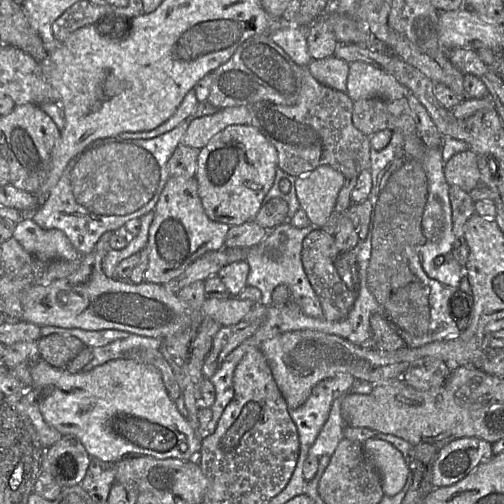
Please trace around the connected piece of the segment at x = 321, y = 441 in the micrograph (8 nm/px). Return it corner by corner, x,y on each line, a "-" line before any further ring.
344,395
336,398
331,406
329,416
319,432
314,444
309,450
309,455
317,458
323,455
331,456
338,443
344,438
343,429
346,425
341,414
341,403

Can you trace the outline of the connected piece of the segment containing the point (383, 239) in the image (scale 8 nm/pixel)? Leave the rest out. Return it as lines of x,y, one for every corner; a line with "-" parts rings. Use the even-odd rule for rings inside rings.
400,131
393,132
389,144
384,149
371,148
372,190
370,201
372,213
368,224
370,229
367,237
354,248
360,286
358,296
348,316
341,321
314,318
304,314
298,305
292,301
286,302
284,305
254,305
243,319
260,321
258,329
226,357
209,380
215,387
215,401
210,408
212,418
202,432
202,438
215,432
224,409
234,396
233,375
239,362
250,349
260,348
262,342
278,334
299,330
316,330
343,337
360,346
366,346
365,344
372,338
370,317
374,313
382,313
391,322
407,346
412,348
436,341
449,340
460,335
461,331
450,314
450,299
460,289
464,268
452,252
454,234
449,196
450,184
445,177
444,165
453,155
468,149
465,141
450,136
443,136
440,147
429,148
420,137
406,136

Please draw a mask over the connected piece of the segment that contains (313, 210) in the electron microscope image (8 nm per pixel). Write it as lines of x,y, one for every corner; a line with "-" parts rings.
328,165
296,178
296,195
311,226
322,228
327,223
345,180
343,173

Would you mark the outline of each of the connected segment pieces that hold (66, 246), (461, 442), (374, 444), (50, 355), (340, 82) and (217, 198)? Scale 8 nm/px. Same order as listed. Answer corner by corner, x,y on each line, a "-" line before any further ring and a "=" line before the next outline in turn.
24,216
16,223
12,238
17,240
27,252
42,261
82,259
82,256
61,230
42,229
31,216
=
477,437
454,439
436,453
431,483
434,488
452,485
492,456
489,441
=
370,438
362,443
367,458
379,471
384,494
393,496
406,484
409,465
400,450
380,438
=
56,333
41,337
37,344
40,358
56,368
65,368
85,346
77,337
=
333,55
323,59
312,59
308,67
320,83
347,93
349,62
=
249,124
226,127
198,156
195,178
206,215
229,226
253,220
273,185
277,168
277,149
257,128

